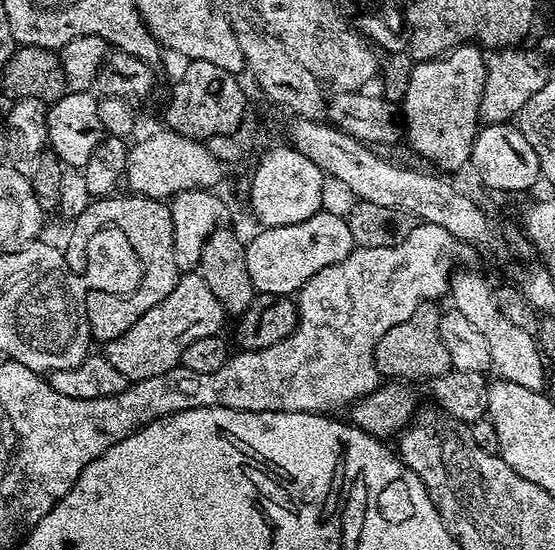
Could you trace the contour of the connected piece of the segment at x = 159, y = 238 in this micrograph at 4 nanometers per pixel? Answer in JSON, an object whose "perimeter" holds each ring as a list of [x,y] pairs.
{"perimeter":[[[109,195],[103,198],[102,205],[108,208],[108,213],[114,225],[126,233],[135,249],[139,249],[144,257],[145,274],[142,276],[140,292],[134,292],[129,297],[116,298],[110,294],[85,292],[84,306],[88,331],[93,342],[107,343],[113,341],[134,327],[134,323],[150,307],[162,303],[170,291],[174,291],[176,282],[180,280],[182,272],[174,263],[174,227],[172,226],[172,210],[163,200],[155,197],[138,197],[135,195]]]}

